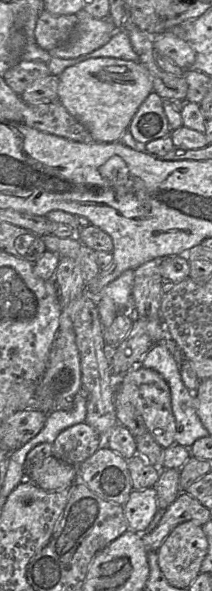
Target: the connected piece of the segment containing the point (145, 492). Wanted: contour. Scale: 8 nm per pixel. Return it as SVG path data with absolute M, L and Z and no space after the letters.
M154 487L132 490L123 505L128 530L142 534L146 532L157 510L157 492Z

